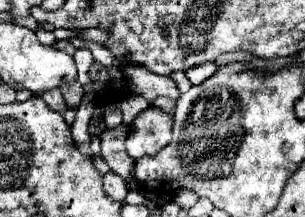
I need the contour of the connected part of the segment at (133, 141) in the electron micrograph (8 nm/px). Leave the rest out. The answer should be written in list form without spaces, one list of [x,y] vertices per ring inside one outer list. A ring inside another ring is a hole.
[[[150,106],[132,122],[132,134],[128,134],[126,150],[138,160],[142,156],[156,156],[172,136],[172,116],[160,108]]]

